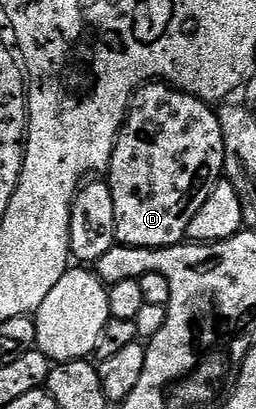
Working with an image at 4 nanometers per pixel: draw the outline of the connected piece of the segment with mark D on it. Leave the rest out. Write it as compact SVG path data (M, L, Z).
M168 83L142 85L125 116L107 170L107 184L115 203L117 244L136 249L166 249L182 244L191 219L211 199L211 191L223 180L224 171L225 144L214 106Z

